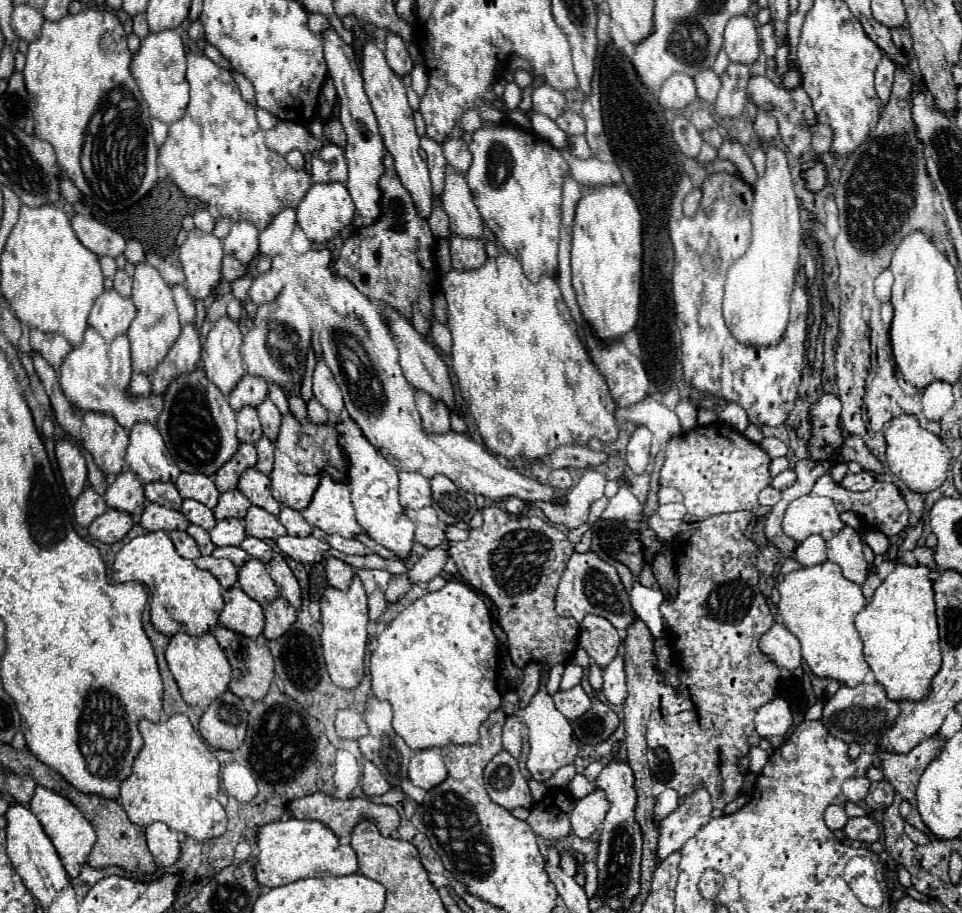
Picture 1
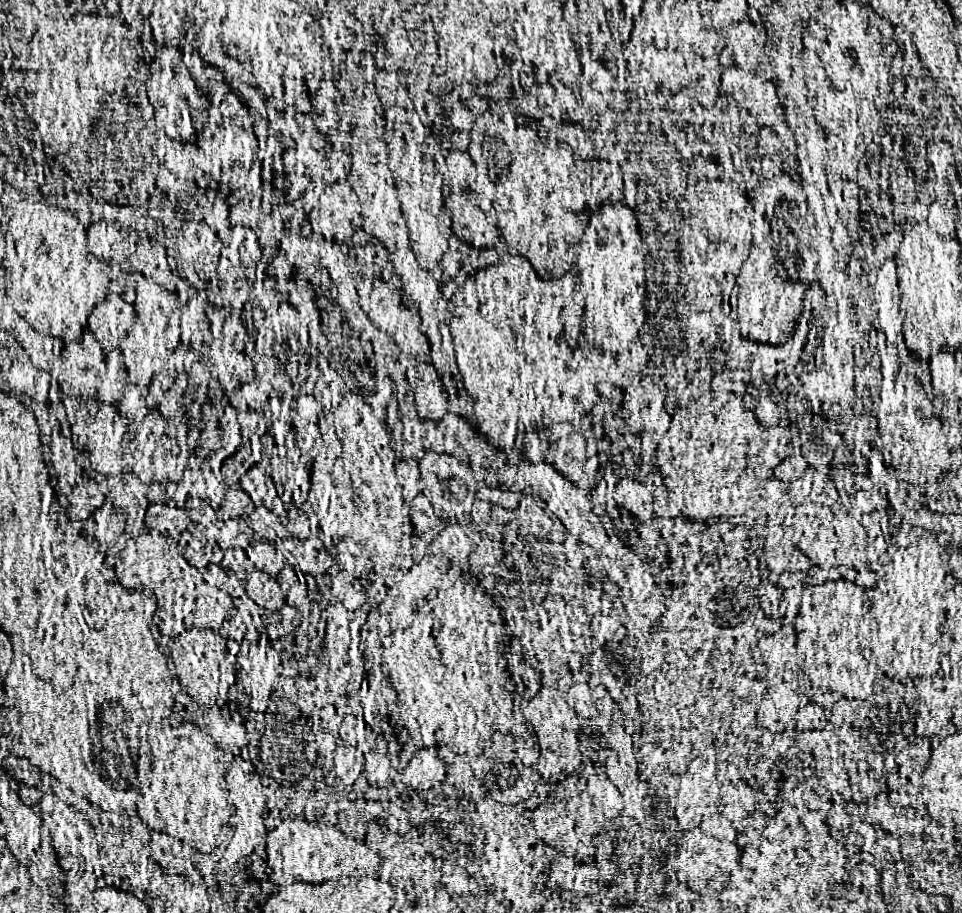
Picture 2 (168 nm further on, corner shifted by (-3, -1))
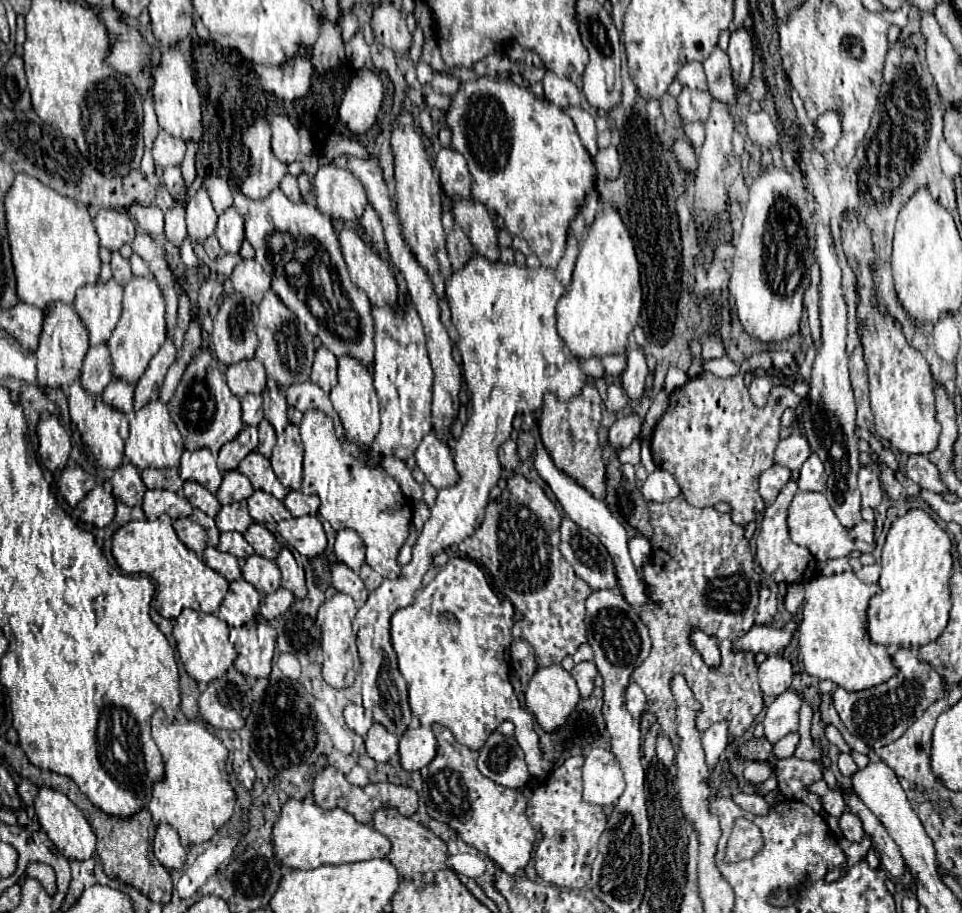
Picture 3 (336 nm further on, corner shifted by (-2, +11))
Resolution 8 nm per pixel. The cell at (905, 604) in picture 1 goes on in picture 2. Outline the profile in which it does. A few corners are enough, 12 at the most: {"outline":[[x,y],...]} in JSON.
{"outline":[[897,550],[859,618],[863,658],[911,682],[943,660],[946,564]]}

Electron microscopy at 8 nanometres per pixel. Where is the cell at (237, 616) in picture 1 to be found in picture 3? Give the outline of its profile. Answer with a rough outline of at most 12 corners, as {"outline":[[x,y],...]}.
{"outline":[[240,578],[220,604],[228,626],[242,626],[256,616],[260,594]]}

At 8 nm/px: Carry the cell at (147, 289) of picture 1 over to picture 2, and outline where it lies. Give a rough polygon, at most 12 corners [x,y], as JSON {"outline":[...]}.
{"outline":[[135,280],[121,342],[127,380],[143,388],[179,342],[179,298]]}

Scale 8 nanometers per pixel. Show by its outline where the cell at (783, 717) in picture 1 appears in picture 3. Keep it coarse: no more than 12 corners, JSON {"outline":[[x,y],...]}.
{"outline":[[782,654],[758,664],[764,694],[778,696],[792,684],[792,664]]}

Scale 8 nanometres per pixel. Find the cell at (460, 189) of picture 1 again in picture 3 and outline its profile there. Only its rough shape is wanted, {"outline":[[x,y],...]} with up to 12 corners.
{"outline":[[452,206],[456,224],[474,250],[500,262],[498,232],[486,206]]}

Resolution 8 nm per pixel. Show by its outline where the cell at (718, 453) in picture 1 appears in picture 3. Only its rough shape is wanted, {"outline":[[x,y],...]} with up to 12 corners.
{"outline":[[742,374],[674,390],[650,444],[692,506],[766,508],[780,416],[800,398],[750,400]]}

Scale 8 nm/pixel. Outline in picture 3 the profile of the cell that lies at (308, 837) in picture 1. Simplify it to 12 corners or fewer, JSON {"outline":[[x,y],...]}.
{"outline":[[288,800],[274,852],[290,868],[386,858],[390,840],[342,808]]}

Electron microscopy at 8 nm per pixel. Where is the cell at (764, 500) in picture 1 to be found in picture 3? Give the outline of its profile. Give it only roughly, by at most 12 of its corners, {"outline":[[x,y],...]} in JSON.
{"outline":[[774,464],[760,476],[760,496],[774,502],[792,472]]}

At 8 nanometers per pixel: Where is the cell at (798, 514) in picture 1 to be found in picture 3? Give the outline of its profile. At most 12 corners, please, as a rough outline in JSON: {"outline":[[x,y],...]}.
{"outline":[[820,492],[794,494],[788,530],[818,562],[872,552],[872,523],[844,528]]}

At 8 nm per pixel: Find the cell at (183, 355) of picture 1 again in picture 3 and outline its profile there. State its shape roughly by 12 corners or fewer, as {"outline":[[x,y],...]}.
{"outline":[[172,340],[150,360],[134,388],[134,412],[158,398],[176,360]]}

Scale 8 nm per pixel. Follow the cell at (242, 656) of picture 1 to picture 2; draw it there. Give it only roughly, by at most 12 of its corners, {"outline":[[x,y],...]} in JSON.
{"outline":[[266,634],[243,640],[237,690],[267,698],[279,680],[279,654]]}

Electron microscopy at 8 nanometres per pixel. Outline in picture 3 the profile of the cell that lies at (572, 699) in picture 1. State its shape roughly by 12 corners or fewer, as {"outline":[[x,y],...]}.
{"outline":[[592,660],[580,662],[570,674],[582,698],[594,690],[598,674]]}

